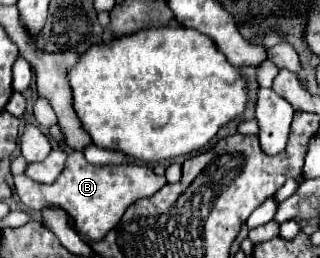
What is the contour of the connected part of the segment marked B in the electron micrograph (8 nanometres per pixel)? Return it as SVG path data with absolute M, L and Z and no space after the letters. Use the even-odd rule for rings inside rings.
M70 152L66 170L54 184L40 184L28 176L16 176L16 192L20 200L28 208L44 208L46 204L62 206L76 222L78 234L84 240L100 240L104 238L122 218L126 208L134 204L138 198L148 198L156 194L166 184L164 176L156 176L152 168L144 168L138 164L124 164L124 166L96 166L86 162L82 152Z

